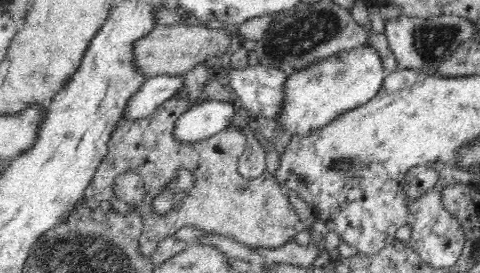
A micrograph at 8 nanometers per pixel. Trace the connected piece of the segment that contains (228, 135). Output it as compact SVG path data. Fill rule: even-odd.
M216 79L207 80L201 94L197 99L189 99L180 93L174 97L164 100L153 114L138 118L127 119L119 124L111 134L111 140L107 144L107 156L101 160L97 166L97 172L93 174L90 186L85 190L84 201L89 208L97 208L103 200L108 200L112 204L114 211L121 214L135 212L142 218L143 228L139 234L139 250L143 255L151 255L153 249L161 239L166 239L168 235L174 235L177 230L183 230L185 226L192 226L205 232L222 234L231 237L241 244L245 244L251 249L272 249L283 246L293 237L299 238L299 232L305 230L305 225L293 207L287 201L289 192L284 186L280 186L270 174L262 174L257 178L247 179L237 171L237 163L240 155L245 152L247 146L247 136L243 134L243 129L230 126L224 131L214 134L211 138L198 140L197 142L181 142L173 137L173 126L178 115L183 114L192 106L196 105L196 100L215 100L228 102L230 99L230 85L223 86ZM186 168L194 177L193 190L191 194L182 200L177 206L172 206L166 213L155 213L151 208L153 198L157 198L162 191L177 178L177 170Z

